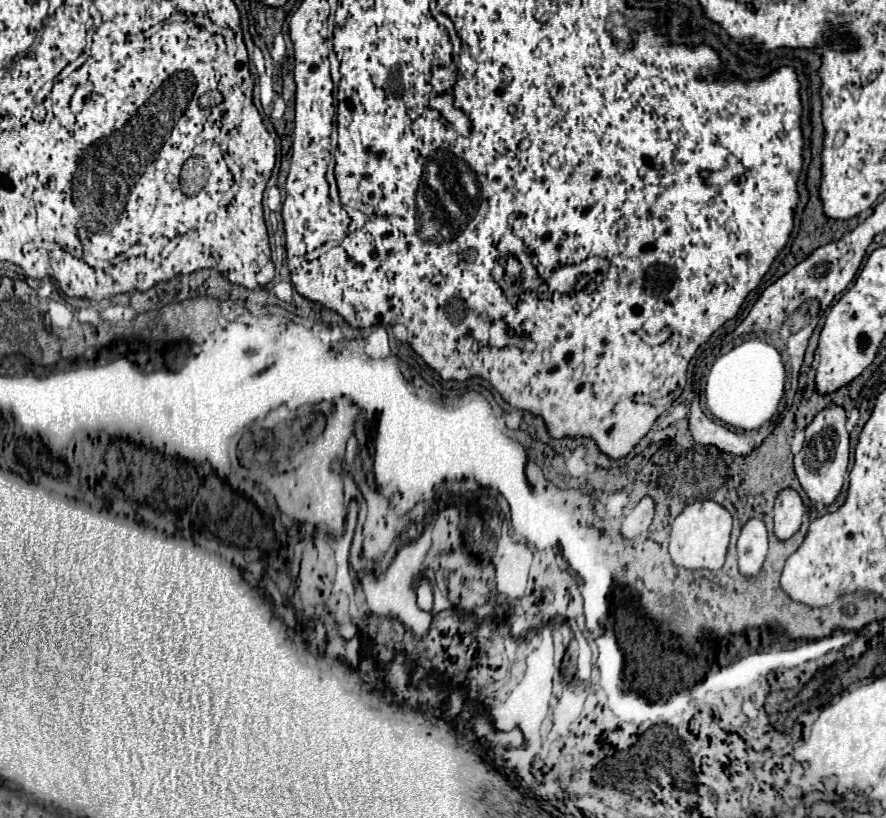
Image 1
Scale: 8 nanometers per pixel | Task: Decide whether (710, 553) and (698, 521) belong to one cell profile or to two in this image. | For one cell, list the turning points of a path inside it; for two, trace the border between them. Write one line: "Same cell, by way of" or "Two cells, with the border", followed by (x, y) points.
Same cell, by way of (701, 538)

